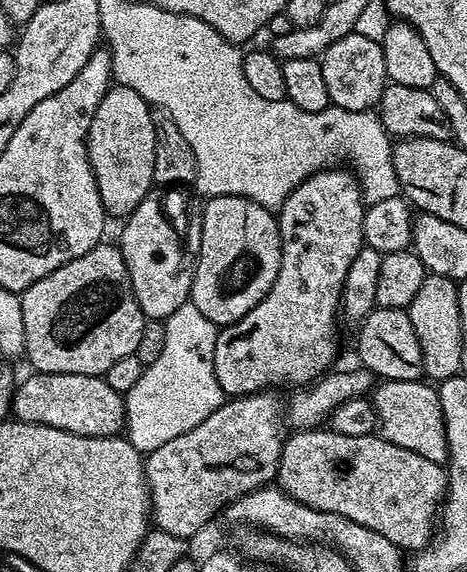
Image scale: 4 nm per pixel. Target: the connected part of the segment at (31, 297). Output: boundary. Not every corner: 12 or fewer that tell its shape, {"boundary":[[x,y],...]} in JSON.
{"boundary":[[115,244],[20,294],[38,373],[103,377],[146,320]]}

